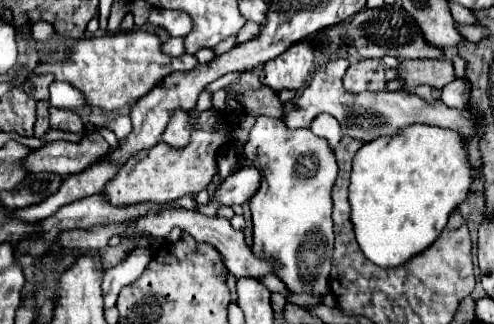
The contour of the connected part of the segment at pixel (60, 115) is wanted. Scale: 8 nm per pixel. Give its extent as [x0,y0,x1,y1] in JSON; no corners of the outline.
[50,107,84,133]

